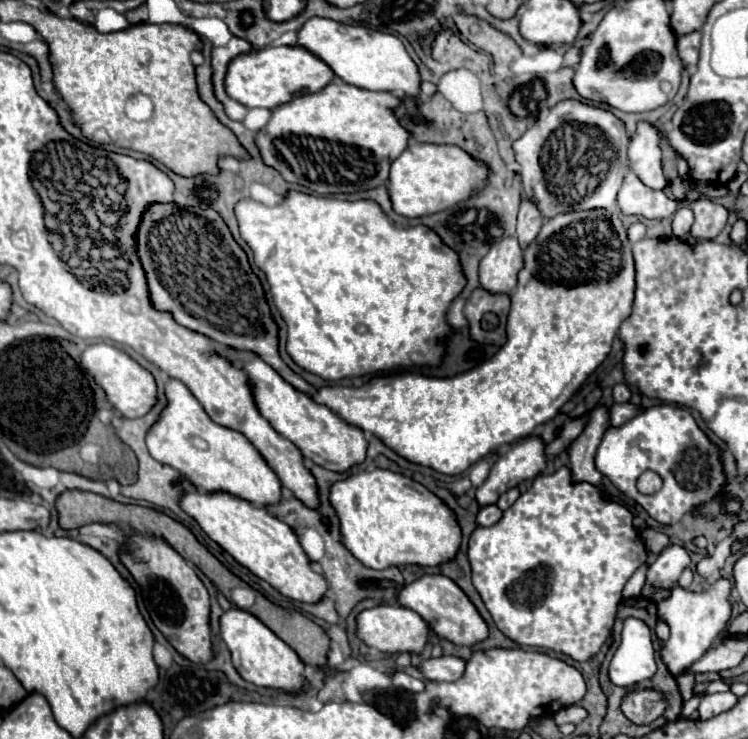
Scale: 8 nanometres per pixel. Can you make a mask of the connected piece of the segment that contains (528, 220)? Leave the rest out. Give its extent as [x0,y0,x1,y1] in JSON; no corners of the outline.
[517,200,541,248]

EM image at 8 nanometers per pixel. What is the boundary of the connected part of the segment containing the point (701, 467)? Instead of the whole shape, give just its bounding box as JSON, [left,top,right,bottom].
[595,404,723,524]

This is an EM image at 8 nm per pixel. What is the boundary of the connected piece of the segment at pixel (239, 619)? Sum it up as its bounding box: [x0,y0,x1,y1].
[219,608,307,692]

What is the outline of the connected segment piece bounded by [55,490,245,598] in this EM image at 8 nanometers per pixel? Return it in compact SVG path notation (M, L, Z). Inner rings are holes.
M65 490L57 496L55 500L55 508L57 508L57 516L59 516L59 524L65 530L77 528L85 522L99 522L99 524L119 524L119 526L131 526L137 528L139 532L151 532L155 536L163 536L163 540L167 540L183 558L187 558L189 562L193 562L203 574L209 576L209 580L227 596L231 598L231 590L237 586L245 586L245 582L241 578L237 578L235 574L231 574L203 544L197 542L197 538L177 520L173 520L171 516L167 516L165 512L153 510L153 508L145 508L145 506L137 506L137 504L121 504L115 502L111 498L105 498L101 494L93 494L93 492L83 492L83 490Z

